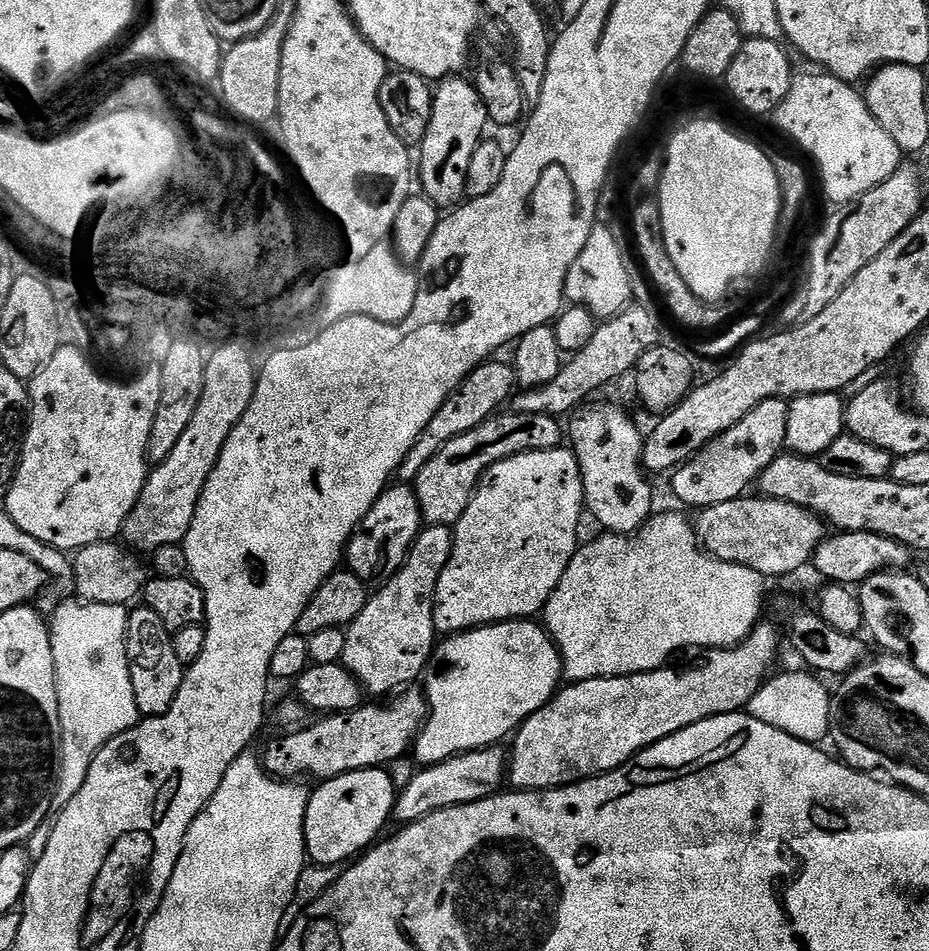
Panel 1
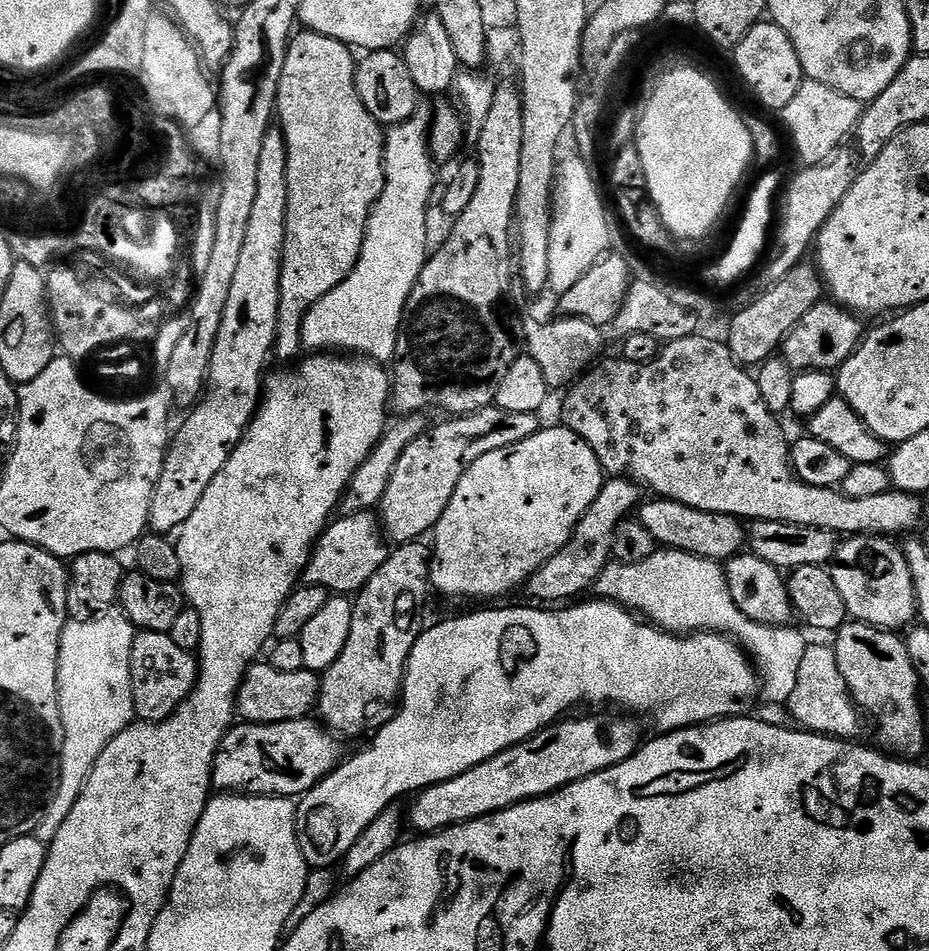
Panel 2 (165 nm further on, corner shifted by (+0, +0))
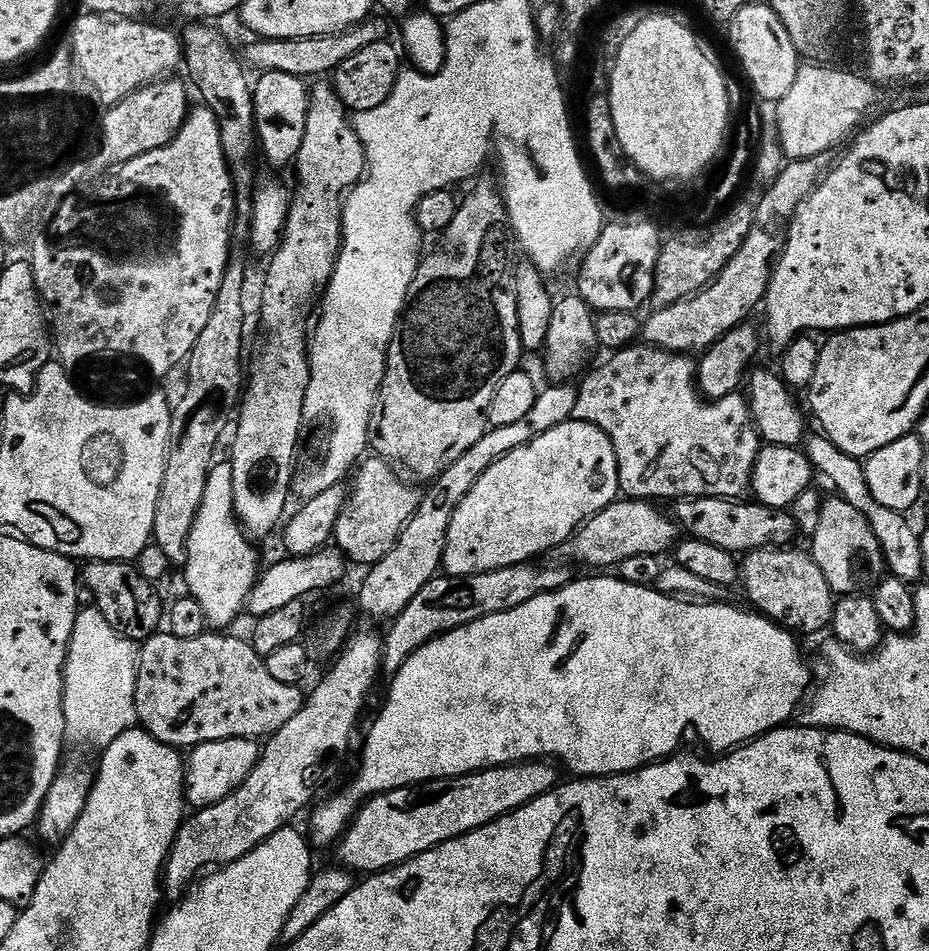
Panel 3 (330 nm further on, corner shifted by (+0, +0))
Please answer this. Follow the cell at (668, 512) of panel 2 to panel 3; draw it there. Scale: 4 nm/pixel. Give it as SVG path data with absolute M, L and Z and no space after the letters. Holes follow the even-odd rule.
M617 498L610 506L606 506L606 510L587 520L572 539L560 545L558 555L564 559L561 561L573 565L585 564L592 568L588 570L612 570L626 562L626 558L638 558L638 554L663 557L664 552L671 553L681 539L682 532L669 513L667 516L656 508L659 507L647 500Z

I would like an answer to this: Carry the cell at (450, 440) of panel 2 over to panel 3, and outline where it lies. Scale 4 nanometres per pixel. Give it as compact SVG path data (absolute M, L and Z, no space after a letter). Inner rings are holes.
M375 454L369 455L355 469L354 479L350 484L350 499L342 514L338 514L334 533L335 547L351 563L353 560L356 564L371 566L382 562L382 558L386 558L386 554L394 550L402 530L408 525L410 518L414 518L420 505L421 493L415 492L407 482L409 483L389 461L381 460Z

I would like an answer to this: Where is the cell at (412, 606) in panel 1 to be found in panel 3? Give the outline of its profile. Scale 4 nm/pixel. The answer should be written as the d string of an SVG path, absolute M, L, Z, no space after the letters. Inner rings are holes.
M356 634L347 641L343 651L331 662L329 672L317 682L316 689L307 693L302 710L282 730L267 737L260 760L246 782L234 794L222 798L222 802L193 811L185 819L164 865L162 888L167 895L169 892L175 898L183 897L198 877L213 866L238 862L266 842L266 838L289 827L295 821L292 819L317 799L324 776L332 772L332 763L346 755L352 744L368 695L376 679L382 676L383 662L384 641L379 635Z

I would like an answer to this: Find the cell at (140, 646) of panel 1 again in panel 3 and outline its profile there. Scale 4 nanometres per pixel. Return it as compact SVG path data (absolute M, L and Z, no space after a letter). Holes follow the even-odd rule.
M157 634L139 645L134 690L139 727L158 738L158 742L177 750L191 750L200 744L226 738L245 736L247 740L259 741L273 736L294 718L294 714L298 714L298 710L302 710L305 693L300 693L297 685L276 681L270 670L266 670L264 657L253 650L247 639L228 635L232 634L205 634L198 638Z

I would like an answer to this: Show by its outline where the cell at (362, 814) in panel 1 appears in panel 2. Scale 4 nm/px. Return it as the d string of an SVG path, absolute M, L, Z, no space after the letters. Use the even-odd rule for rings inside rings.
M591 598L592 600L585 599L583 602L573 603L571 606L560 606L555 610L549 610L544 606L532 606L536 608L496 608L500 606L488 606L485 612L472 612L469 616L456 616L453 620L444 620L441 624L436 624L433 628L425 627L420 633L418 642L414 642L414 650L410 654L408 659L408 666L404 669L404 686L402 689L402 699L398 705L398 711L391 720L390 723L385 724L383 728L379 729L371 737L372 745L369 748L364 748L361 750L357 756L349 755L347 759L341 763L339 768L336 768L333 772L330 773L328 777L321 782L321 784L316 784L311 790L304 793L302 799L297 803L296 806L296 840L300 843L300 849L302 854L306 858L306 862L313 869L316 868L328 868L331 864L339 865L343 861L344 855L350 850L350 846L354 846L354 842L358 842L358 838L362 835L362 830L366 830L366 826L370 826L370 822L374 822L374 818L378 818L378 814L382 814L382 810L386 810L390 805L397 803L401 798L399 796L404 796L407 792L412 792L411 794L419 793L425 788L434 786L435 784L441 784L446 782L450 778L458 778L458 774L466 774L466 770L470 770L474 766L478 766L482 762L486 762L490 758L494 758L498 754L502 754L508 748L511 748L514 744L520 744L524 740L528 740L535 734L535 732L541 732L542 729L548 728L551 724L557 723L565 715L564 712L567 710L571 704L580 704L585 700L588 704L617 704L617 709L627 710L629 713L637 714L636 712L649 712L650 715L656 719L656 724L660 727L659 731L661 733L667 734L670 732L676 732L680 728L694 728L697 724L706 724L713 720L722 720L725 718L735 718L737 716L743 716L749 711L748 707L752 704L752 699L755 701L758 696L758 679L757 671L753 667L752 660L749 659L749 655L745 652L739 643L736 640L729 638L726 635L720 635L719 632L694 632L691 634L673 634L671 632L665 632L651 623L645 622L639 615L633 614L629 609L625 608L624 605L615 603L611 600L605 600L603 598Z

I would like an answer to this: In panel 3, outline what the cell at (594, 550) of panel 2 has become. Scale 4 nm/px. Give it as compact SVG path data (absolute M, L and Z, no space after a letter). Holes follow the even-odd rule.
M529 562L473 576L437 575L435 580L422 586L422 590L418 590L418 594L414 594L414 602L410 602L410 606L406 606L406 610L402 610L402 614L398 614L396 619L387 625L388 636L383 637L383 671L394 674L404 665L410 654L414 654L422 646L426 646L426 642L430 642L450 630L458 630L470 622L478 622L478 618L486 618L490 614L502 614L514 610L518 606L526 606L526 602L530 602L530 598L538 598L542 594L562 590L574 579L571 567L540 568L536 572L536 566L535 563Z

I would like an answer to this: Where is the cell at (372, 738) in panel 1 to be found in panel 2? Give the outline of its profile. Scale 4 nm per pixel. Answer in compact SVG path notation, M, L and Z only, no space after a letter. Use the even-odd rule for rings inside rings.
M305 718L273 724L237 723L226 734L214 758L213 789L220 794L303 797L304 793L321 784L339 768L346 756L337 733L313 720Z

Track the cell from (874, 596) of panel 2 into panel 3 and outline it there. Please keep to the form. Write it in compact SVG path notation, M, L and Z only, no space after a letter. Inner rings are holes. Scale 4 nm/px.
M833 498L821 503L818 530L814 530L810 544L814 562L818 562L818 570L826 574L826 582L830 582L837 597L871 593L886 575L882 546L878 546L878 538L874 538L870 522L866 522L863 514L854 510L850 502Z

